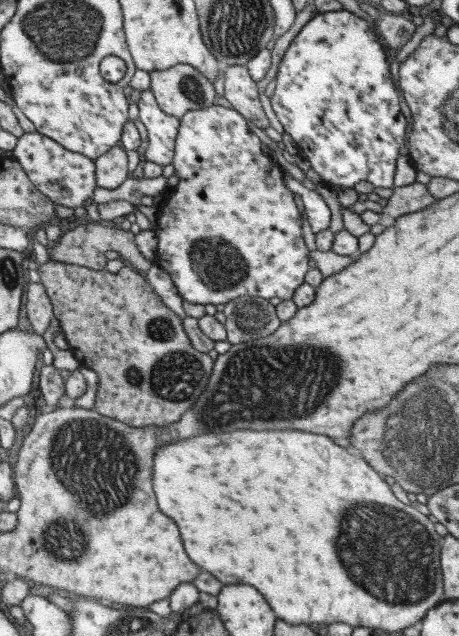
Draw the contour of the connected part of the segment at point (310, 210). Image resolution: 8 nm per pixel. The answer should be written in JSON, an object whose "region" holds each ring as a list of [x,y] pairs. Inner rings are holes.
{"region":[[[281,171],[281,179],[283,185],[287,186],[292,193],[299,194],[311,231],[315,234],[328,229],[330,209],[327,207],[325,200],[317,192],[296,182],[285,171]]]}

